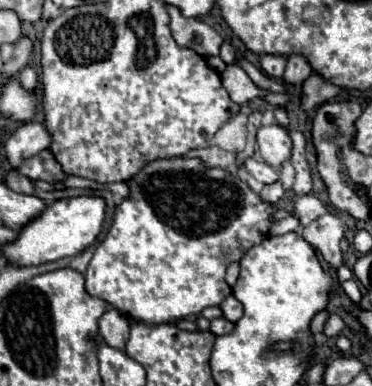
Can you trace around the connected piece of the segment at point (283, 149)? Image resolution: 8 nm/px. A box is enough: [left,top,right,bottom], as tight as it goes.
[257,124,291,170]

